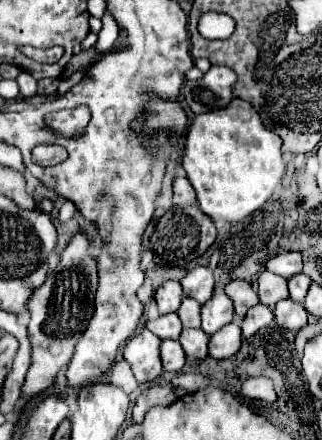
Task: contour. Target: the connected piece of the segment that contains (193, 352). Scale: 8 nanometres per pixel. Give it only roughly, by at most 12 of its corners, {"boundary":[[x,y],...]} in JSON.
{"boundary":[[183,329],[185,355],[207,357],[209,337],[201,329]]}

